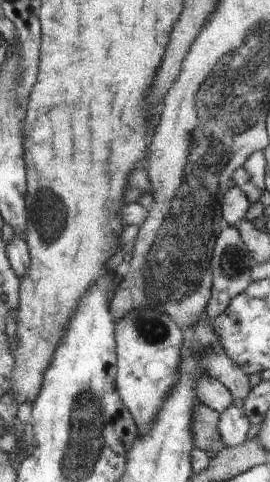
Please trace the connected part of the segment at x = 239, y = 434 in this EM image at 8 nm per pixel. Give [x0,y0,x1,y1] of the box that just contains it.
[218,403,250,446]

